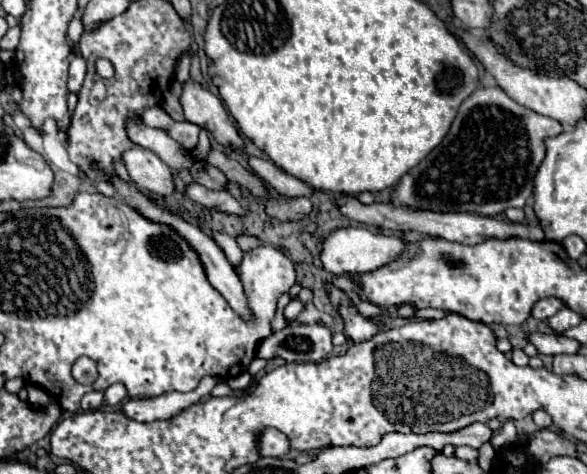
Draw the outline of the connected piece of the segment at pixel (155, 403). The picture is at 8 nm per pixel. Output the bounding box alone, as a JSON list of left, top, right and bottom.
[122,378,218,422]

